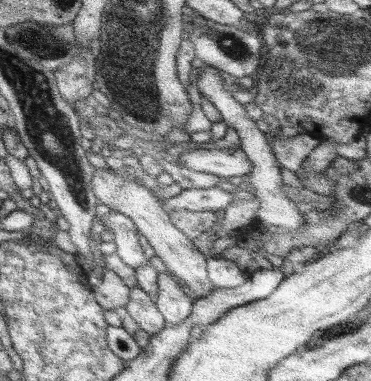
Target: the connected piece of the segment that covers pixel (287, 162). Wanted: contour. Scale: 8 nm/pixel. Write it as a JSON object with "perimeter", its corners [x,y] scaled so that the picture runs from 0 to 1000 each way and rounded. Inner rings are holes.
{"perimeter":[[[787,357],[787,362],[733,362],[733,399],[744,409],[744,425],[782,451],[809,446],[825,409],[863,378],[846,357]]]}

